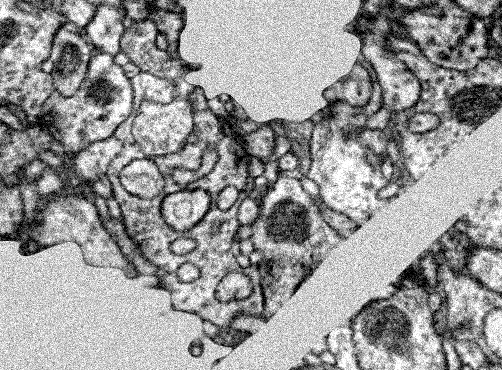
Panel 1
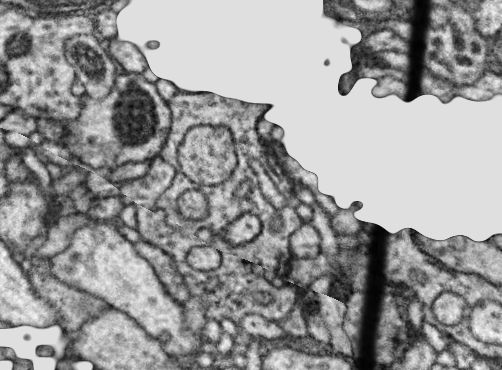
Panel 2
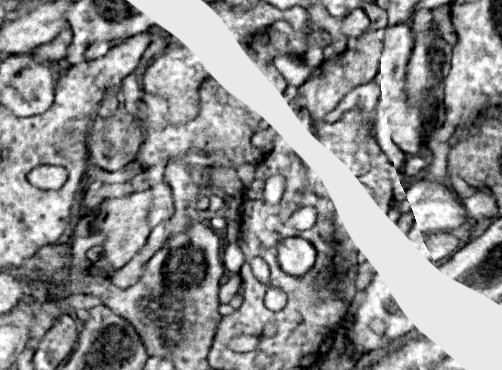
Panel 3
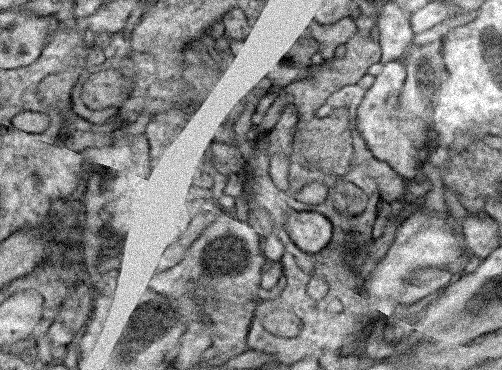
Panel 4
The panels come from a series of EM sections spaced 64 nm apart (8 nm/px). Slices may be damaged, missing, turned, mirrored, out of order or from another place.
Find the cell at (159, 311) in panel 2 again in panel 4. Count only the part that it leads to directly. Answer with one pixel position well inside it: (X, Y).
(424, 241)

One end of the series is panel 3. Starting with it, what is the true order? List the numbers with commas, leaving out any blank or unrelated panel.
3, 4, 1, 2

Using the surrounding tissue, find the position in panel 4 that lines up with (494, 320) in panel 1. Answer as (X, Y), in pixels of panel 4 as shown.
(32, 302)

